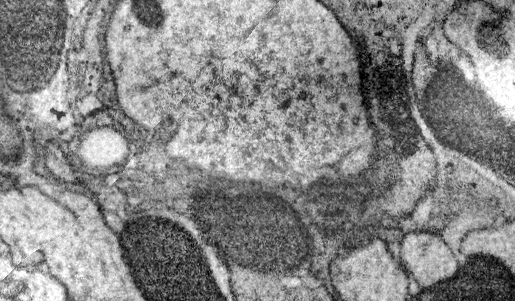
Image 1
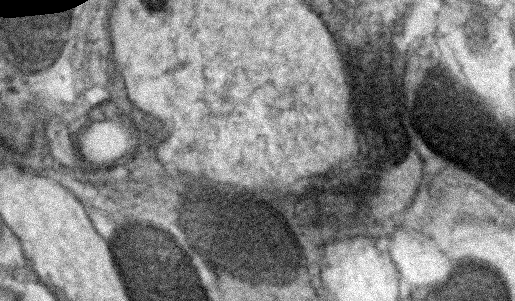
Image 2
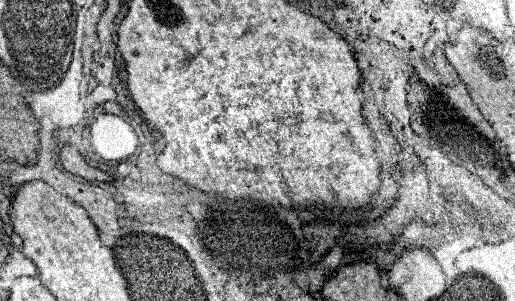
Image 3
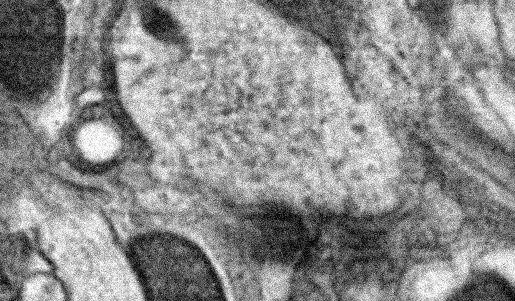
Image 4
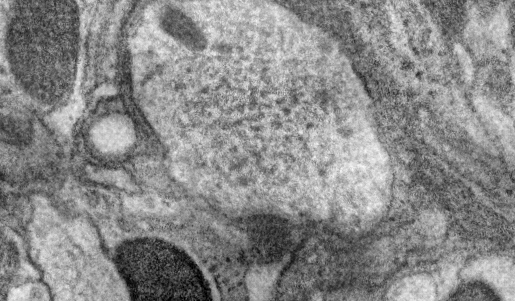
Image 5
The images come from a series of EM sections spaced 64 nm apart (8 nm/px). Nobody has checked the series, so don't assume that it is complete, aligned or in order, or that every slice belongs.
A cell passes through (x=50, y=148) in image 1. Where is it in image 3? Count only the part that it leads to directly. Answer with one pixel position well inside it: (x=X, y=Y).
(x=71, y=159)

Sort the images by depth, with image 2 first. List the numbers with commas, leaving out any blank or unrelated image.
2, 1, 3, 4, 5

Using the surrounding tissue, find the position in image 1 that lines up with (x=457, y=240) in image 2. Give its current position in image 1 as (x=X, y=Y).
(x=466, y=231)

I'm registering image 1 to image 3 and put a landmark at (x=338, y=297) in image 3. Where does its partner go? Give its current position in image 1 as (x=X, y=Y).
(x=347, y=288)

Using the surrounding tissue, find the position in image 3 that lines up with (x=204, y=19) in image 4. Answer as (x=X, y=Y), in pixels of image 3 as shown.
(x=217, y=15)

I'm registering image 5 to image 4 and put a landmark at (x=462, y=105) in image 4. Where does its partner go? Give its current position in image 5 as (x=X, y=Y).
(x=449, y=109)

